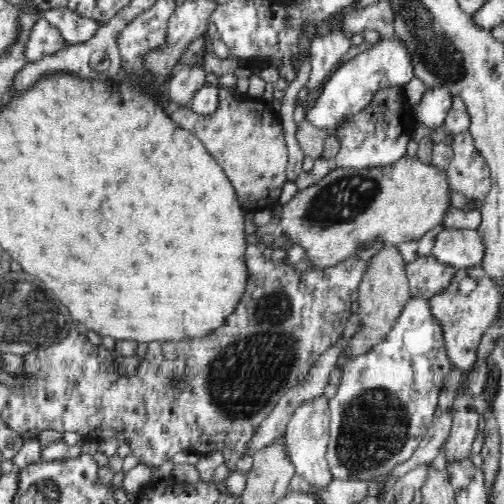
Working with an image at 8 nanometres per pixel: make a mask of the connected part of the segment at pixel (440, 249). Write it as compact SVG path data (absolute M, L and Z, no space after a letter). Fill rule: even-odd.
M443 230L434 240L431 254L456 270L469 269L483 262L485 249L477 230Z

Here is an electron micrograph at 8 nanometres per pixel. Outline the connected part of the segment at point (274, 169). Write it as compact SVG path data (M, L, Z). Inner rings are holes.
M222 87L218 92L218 108L213 113L202 115L194 112L190 106L178 105L169 117L179 127L194 133L206 145L208 152L224 169L246 212L272 210L275 203L279 202L282 188L287 182L288 149L280 117L271 104L270 138L268 138L268 120L266 122L260 120L260 102L244 100L240 98L240 94L236 98L232 91L228 92ZM256 104L258 110L254 110ZM256 130L258 130L258 138L256 138Z

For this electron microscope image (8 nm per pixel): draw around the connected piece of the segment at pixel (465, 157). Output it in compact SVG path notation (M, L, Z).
M469 131L460 134L452 134L451 147L453 158L445 172L449 178L449 184L454 192L461 192L466 199L472 199L480 204L491 190L492 177L490 175L489 164L482 156L482 153L475 147L474 139Z

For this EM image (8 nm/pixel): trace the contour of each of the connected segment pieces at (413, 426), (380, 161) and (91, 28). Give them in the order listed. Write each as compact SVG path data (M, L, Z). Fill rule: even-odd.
M411 297L406 301L402 313L399 314L395 324L391 326L390 332L387 332L383 339L372 348L361 355L351 357L341 367L340 385L334 397L329 400L331 419L329 422L330 432L326 459L333 478L340 480L367 480L370 482L376 479L378 475L388 473L394 466L398 466L398 464L402 464L402 462L412 458L414 451L424 438L432 419L434 419L434 411L438 404L438 394L440 394L440 389L444 386L444 378L450 372L450 368L453 368L453 366L450 364L449 353L446 352L445 331L441 328L441 322L433 316L433 309L430 308L429 298Z
M402 87L379 91L364 110L352 115L336 126L334 136L340 140L335 158L315 159L313 169L302 171L295 181L299 191L314 187L324 176L336 168L374 168L397 163L406 155L406 145L411 140L410 125L413 121L411 108L406 103Z
M52 8L49 11L43 11L42 16L58 28L67 44L72 45L90 40L98 27L102 26L102 23L84 18L66 8Z

